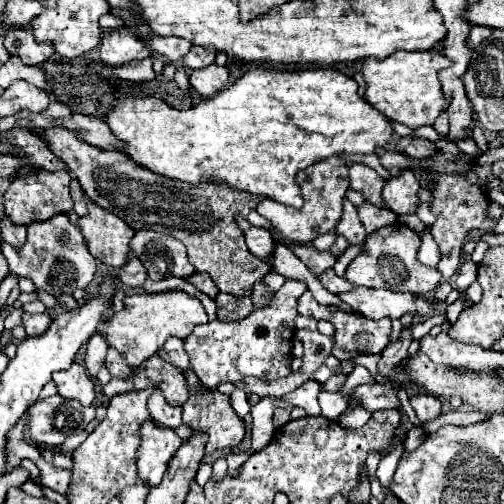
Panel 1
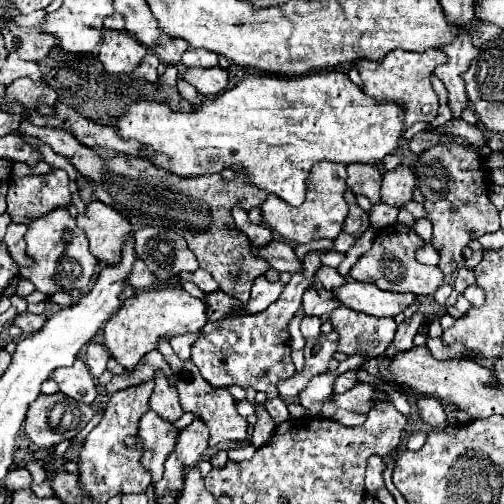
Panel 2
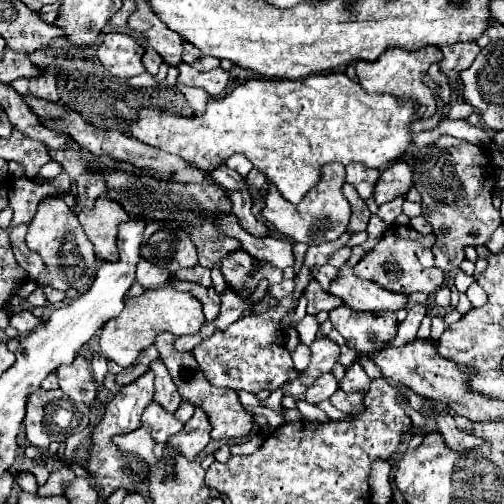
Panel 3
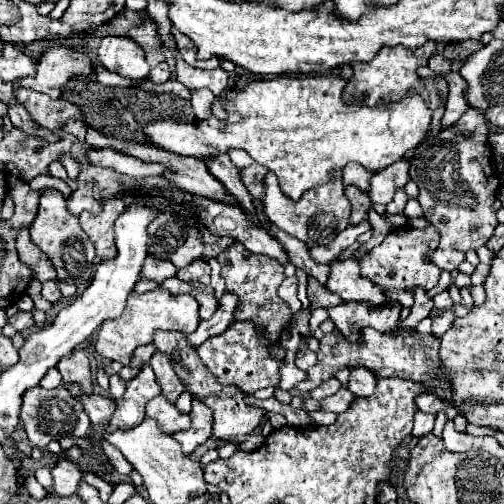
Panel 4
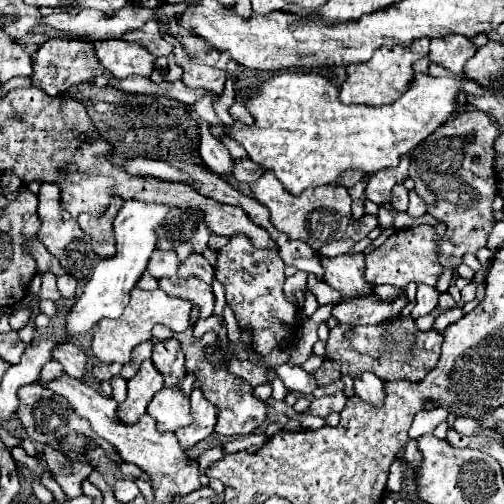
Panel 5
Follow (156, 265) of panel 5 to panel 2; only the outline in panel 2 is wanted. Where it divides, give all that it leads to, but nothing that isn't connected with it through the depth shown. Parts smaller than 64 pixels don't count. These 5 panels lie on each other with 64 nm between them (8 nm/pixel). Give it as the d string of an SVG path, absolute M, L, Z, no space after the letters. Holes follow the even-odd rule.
M138 258L138 260L134 262L134 268L132 268L130 276L128 276L128 284L136 286L136 288L140 288L140 290L146 290L146 288L156 286L156 282L158 282L156 274L152 274L152 272L148 270L148 266Z

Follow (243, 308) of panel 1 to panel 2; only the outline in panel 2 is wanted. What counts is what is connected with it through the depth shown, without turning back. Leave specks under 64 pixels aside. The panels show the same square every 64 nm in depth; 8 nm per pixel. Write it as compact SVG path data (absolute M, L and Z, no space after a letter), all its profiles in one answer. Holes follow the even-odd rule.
M220 290L204 294L204 300L206 300L206 314L210 320L220 320L230 312L232 306L242 306L242 302L236 302L232 296Z

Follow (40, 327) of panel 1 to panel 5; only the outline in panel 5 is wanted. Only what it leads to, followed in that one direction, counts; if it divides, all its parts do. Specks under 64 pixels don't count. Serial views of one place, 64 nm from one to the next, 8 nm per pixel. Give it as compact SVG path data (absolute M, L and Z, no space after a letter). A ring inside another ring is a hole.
M18 310L18 312L12 312L10 314L10 326L14 330L20 330L28 324L28 318L30 318L30 310Z

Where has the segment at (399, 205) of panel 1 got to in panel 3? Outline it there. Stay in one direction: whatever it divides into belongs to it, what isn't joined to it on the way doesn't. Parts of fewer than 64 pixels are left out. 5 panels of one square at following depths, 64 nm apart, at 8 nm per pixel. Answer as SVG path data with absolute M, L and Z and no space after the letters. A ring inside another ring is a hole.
M396 160L396 164L390 164L376 180L372 198L376 200L376 204L386 204L400 194L404 196L410 186L412 186L410 166L404 160Z

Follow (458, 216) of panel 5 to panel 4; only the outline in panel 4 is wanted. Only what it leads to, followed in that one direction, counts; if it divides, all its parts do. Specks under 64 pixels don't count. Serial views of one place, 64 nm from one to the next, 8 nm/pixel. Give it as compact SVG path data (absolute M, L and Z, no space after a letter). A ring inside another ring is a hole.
M470 108L456 124L428 134L424 144L412 152L410 180L418 184L424 218L440 230L440 244L432 254L432 262L448 272L454 272L464 262L468 250L482 248L498 226L492 204L498 196L500 180L496 180L492 168L490 134L484 112Z

